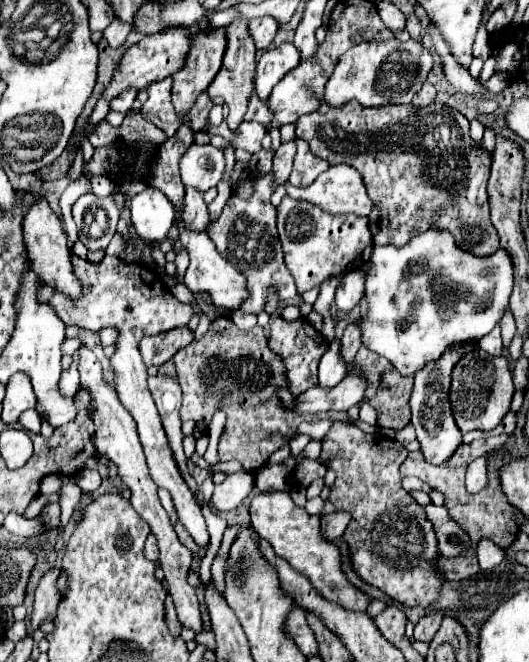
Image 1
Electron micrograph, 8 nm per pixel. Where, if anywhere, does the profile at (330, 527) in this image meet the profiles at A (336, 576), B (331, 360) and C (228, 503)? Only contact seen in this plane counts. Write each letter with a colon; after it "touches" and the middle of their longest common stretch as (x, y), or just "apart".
A: touches (321, 530)
B: apart
C: apart

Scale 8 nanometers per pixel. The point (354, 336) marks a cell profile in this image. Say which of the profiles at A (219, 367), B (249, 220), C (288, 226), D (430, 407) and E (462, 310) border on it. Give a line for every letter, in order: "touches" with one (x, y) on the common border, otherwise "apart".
A: apart
B: apart
C: apart
D: apart
E: touches (361, 331)

